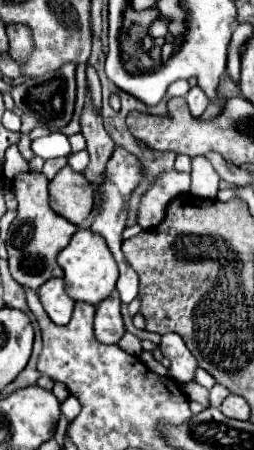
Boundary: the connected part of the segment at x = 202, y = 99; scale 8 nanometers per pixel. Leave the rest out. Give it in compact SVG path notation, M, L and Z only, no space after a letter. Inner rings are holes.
M195 85L195 87L191 87L191 89L189 89L189 93L187 93L187 103L189 103L191 113L193 113L195 117L199 117L199 115L207 109L209 99L205 97L205 93L201 93L201 87L199 87L199 85Z

